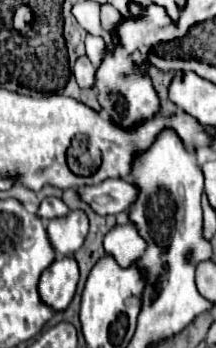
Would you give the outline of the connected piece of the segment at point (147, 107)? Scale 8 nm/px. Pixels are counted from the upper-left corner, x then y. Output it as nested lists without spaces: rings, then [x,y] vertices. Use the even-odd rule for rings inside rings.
[[[113,38],[113,44],[115,44],[115,52],[107,54],[103,64],[97,68],[95,92],[97,92],[97,98],[99,98],[101,106],[105,110],[109,110],[111,118],[117,124],[127,128],[127,126],[131,126],[137,120],[153,116],[159,110],[159,98],[157,98],[157,92],[155,92],[155,88],[153,88],[153,84],[151,84],[151,80],[147,76],[147,68],[149,66],[141,60],[139,52],[135,52],[133,58],[129,58],[123,52],[123,48],[119,46],[117,38]]]

